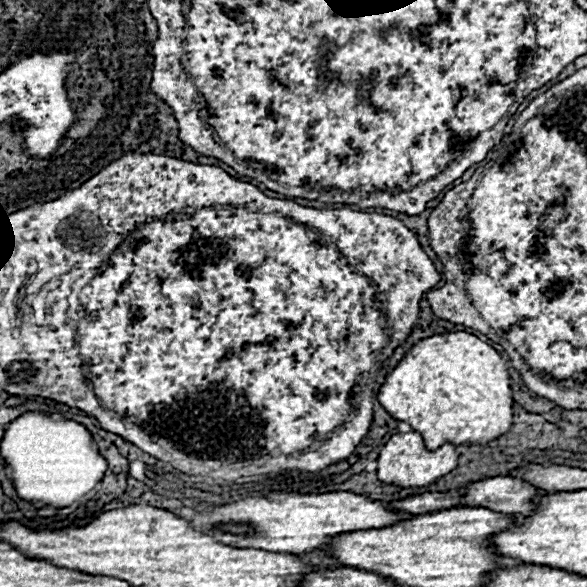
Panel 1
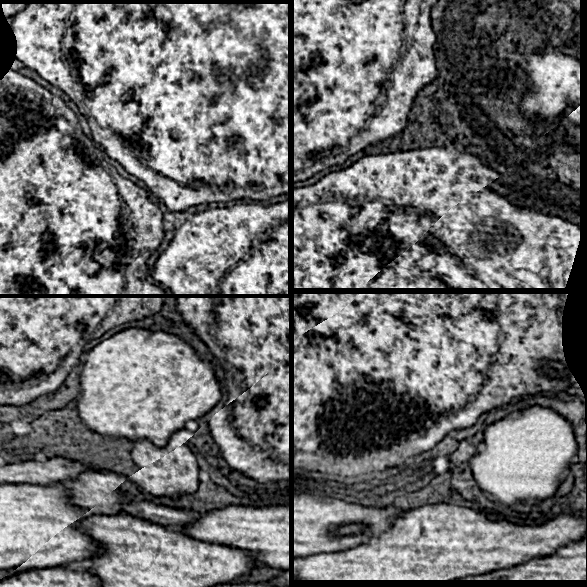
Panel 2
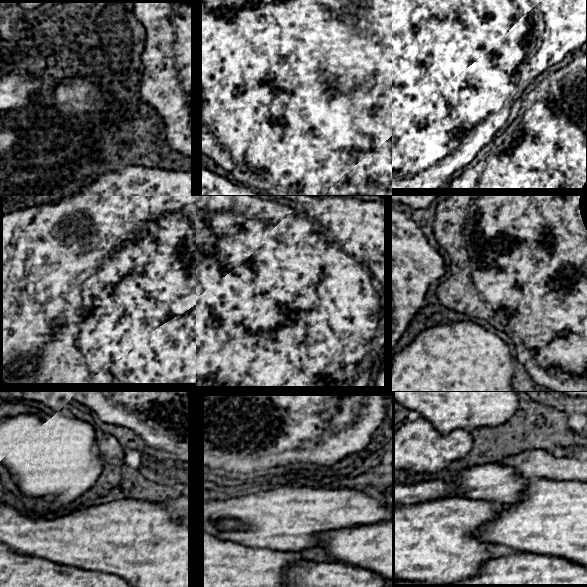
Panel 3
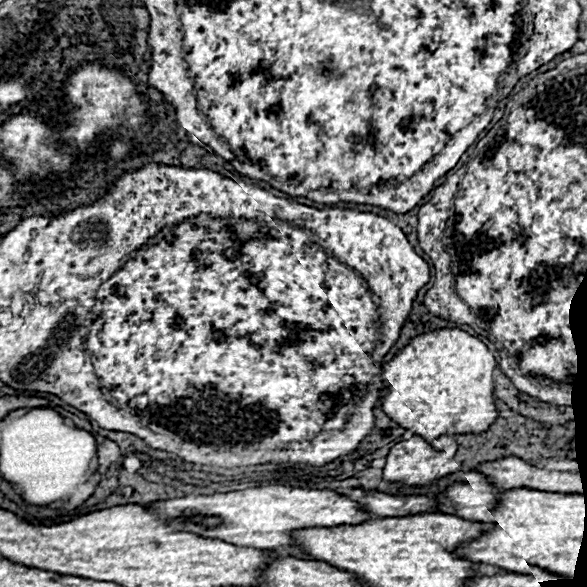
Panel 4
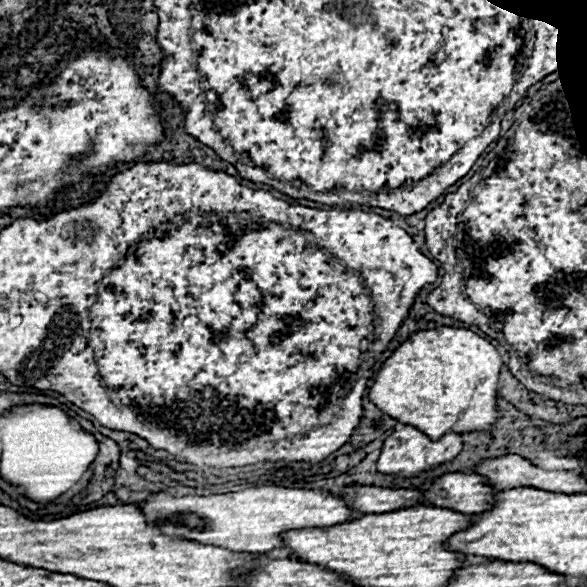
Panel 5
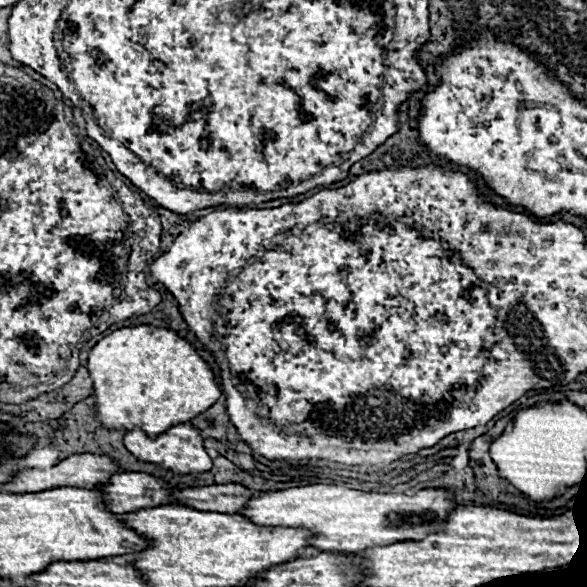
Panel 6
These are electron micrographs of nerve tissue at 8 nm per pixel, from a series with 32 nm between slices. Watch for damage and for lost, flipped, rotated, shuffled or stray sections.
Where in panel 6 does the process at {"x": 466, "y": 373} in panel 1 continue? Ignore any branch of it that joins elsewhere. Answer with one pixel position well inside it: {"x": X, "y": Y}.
{"x": 146, "y": 378}

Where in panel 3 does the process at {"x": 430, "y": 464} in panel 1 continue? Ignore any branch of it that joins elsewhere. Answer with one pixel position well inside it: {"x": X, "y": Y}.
{"x": 418, "y": 446}

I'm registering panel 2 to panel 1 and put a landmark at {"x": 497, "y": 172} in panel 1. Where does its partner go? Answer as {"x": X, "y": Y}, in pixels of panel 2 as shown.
{"x": 94, "y": 171}

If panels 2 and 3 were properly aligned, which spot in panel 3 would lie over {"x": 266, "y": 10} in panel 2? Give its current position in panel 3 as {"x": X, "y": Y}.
{"x": 319, "y": 23}

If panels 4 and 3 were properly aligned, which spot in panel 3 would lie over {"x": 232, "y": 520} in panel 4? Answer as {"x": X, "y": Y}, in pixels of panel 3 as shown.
{"x": 244, "y": 522}

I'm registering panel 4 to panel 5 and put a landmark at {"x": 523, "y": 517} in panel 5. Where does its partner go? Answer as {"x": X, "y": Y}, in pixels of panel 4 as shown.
{"x": 518, "y": 517}

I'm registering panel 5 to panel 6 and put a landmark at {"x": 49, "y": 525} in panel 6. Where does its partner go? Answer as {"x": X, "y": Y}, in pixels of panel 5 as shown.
{"x": 537, "y": 525}

